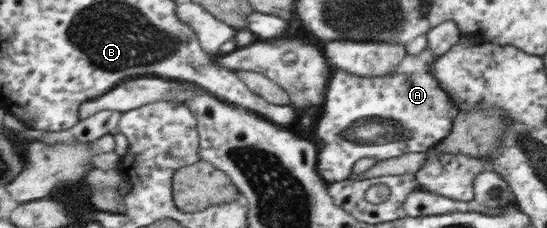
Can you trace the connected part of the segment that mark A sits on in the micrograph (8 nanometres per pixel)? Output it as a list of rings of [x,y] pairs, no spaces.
[[[426,46],[417,55],[407,54],[395,72],[380,77],[360,77],[344,70],[336,70],[328,88],[327,107],[313,125],[314,137],[318,139],[318,173],[327,184],[335,184],[351,178],[356,161],[365,157],[392,159],[405,153],[426,152],[440,144],[450,132],[454,119],[459,115],[455,102],[440,87],[436,76],[431,73],[437,55]]]

